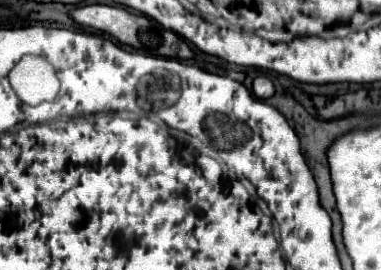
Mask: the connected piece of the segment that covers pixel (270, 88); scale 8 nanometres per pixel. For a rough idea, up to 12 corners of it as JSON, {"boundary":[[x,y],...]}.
{"boundary":[[260,75],[252,83],[252,93],[258,99],[274,95],[274,85]]}

